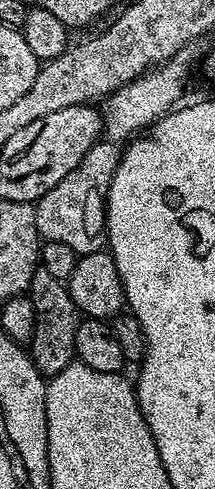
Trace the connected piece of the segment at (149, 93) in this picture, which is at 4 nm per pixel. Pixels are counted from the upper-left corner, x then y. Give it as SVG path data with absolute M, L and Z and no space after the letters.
M188 49L179 51L167 63L161 63L153 67L151 71L145 71L133 83L127 83L112 95L107 96L103 104L105 107L102 107L102 118L104 121L103 134L109 140L124 141L133 133L143 132L165 114L173 104L180 101L175 101L175 99L183 97L184 86L188 83L188 62L192 59L190 52L191 50Z

